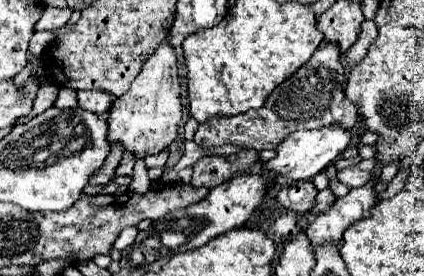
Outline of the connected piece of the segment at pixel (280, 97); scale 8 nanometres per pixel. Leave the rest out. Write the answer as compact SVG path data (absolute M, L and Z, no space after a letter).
M322 43L304 67L300 67L290 79L280 83L264 101L262 109L250 109L248 113L234 117L214 117L198 125L194 143L206 151L222 145L236 145L244 149L276 149L286 135L298 129L320 129L336 121L340 127L356 123L356 109L344 95L346 69L340 65L340 53L336 43Z

